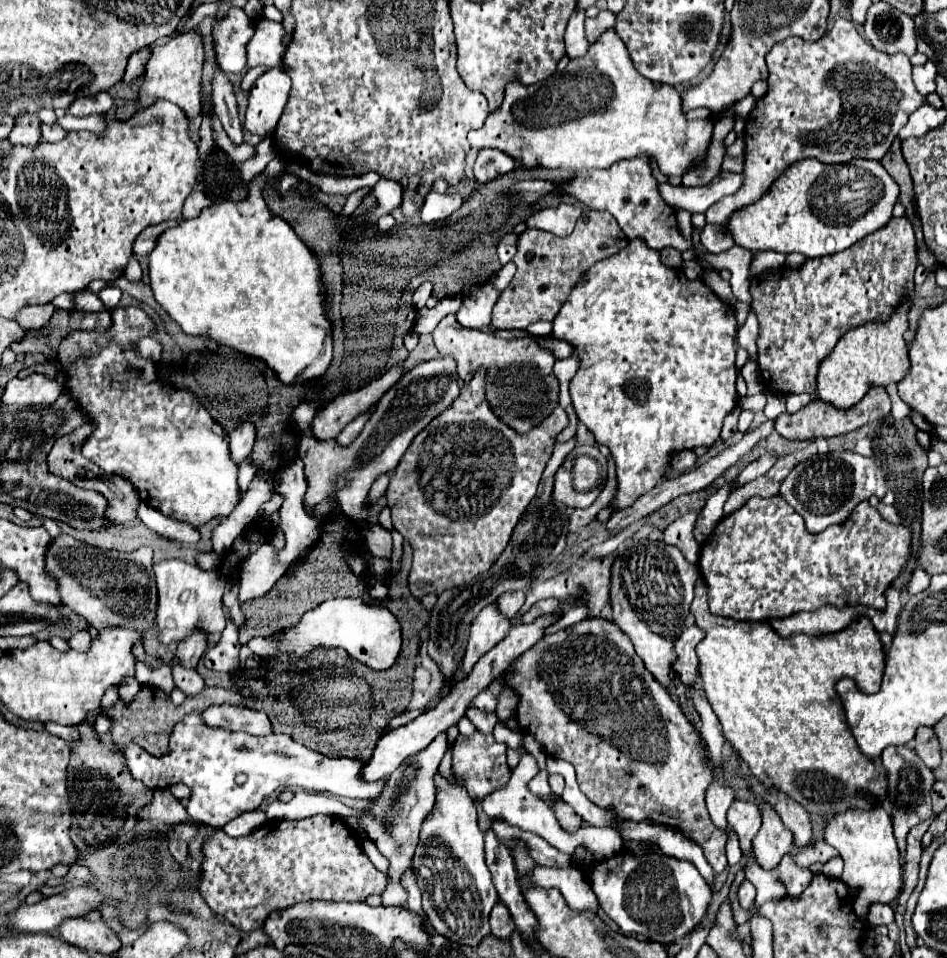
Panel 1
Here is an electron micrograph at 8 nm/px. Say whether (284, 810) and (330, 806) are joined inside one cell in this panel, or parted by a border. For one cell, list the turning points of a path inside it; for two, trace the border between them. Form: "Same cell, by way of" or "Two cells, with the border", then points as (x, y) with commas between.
Same cell, by way of (307, 805)

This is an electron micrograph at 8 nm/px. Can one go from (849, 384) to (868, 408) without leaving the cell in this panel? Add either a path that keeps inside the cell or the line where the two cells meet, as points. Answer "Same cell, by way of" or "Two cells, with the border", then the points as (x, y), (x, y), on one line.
Two cells, with the border (831, 405), (837, 409), (849, 409), (849, 407), (860, 403), (861, 399), (864, 399), (865, 395), (869, 392), (869, 389), (878, 386), (886, 388)

